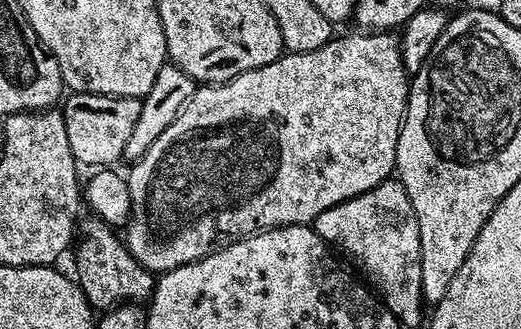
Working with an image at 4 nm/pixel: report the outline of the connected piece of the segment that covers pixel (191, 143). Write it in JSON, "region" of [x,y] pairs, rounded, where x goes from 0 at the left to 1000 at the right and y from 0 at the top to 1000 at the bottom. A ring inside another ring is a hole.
{"region":[[[683,100],[662,103],[656,116],[655,106],[641,109],[633,128],[620,134],[620,146],[605,146],[605,158],[541,161],[539,173],[530,176],[520,195],[466,219],[441,249],[386,255],[372,271],[370,289],[336,353],[336,365],[321,377],[313,413],[305,413],[305,426],[298,426],[298,438],[282,450],[273,480],[253,495],[255,520],[244,529],[255,629],[248,672],[236,690],[236,733],[251,778],[259,778],[259,790],[271,799],[276,821],[307,839],[351,802],[390,790],[390,778],[405,778],[432,748],[441,748],[445,736],[455,736],[461,723],[489,711],[497,699],[599,681],[612,644],[628,644],[628,632],[720,571],[756,526],[770,368],[777,362],[777,322],[785,313],[789,231],[777,216],[770,122],[760,100]]]}

